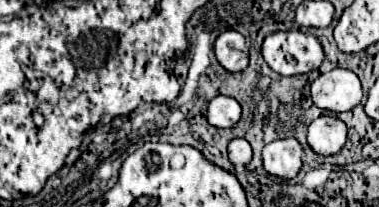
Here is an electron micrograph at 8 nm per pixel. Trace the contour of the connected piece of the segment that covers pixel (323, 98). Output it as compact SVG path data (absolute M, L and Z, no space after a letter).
M337 68L321 74L311 84L311 98L313 104L321 110L349 112L361 102L363 90L357 74L353 74L351 70Z

